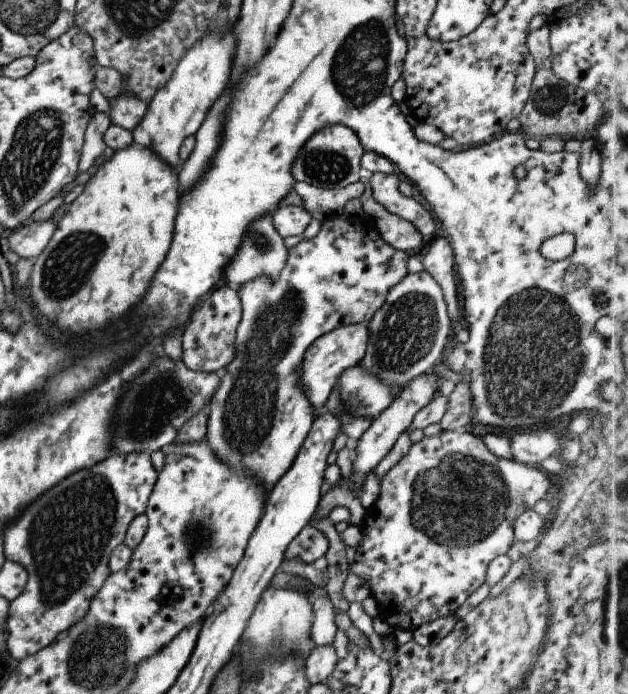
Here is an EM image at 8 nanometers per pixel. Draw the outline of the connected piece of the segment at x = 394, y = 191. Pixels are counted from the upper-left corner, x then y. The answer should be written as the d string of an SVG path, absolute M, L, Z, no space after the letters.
M374 173L368 188L372 190L375 202L386 208L392 215L408 220L426 240L434 238L436 224L430 212L412 197L399 192L399 174Z

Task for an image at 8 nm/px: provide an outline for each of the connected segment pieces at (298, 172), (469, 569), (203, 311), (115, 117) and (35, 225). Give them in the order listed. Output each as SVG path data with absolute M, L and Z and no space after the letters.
M342 124L322 128L322 132L314 134L302 148L294 164L294 178L322 189L342 189L353 183L359 183L361 159L365 149L357 135Z
M443 431L437 436L424 437L418 443L413 443L410 452L406 454L381 480L381 494L378 501L365 510L362 523L358 526L361 531L361 542L356 548L357 554L350 570L360 576L369 586L371 595L379 606L378 616L386 620L394 630L416 631L422 624L432 623L440 618L455 615L456 610L464 604L466 599L482 584L485 583L487 569L490 562L499 555L507 554L514 539L514 522L516 518L532 508L538 500L546 498L553 489L548 474L526 464L518 464L514 459L498 458L486 448L482 438L472 432Z
M225 286L216 288L196 309L191 321L184 326L181 335L184 365L192 371L220 373L233 360L235 337L242 315L236 289Z
M121 90L121 94L110 102L111 125L133 132L148 111L147 104L148 102L138 99L135 95L125 95Z
M52 218L23 225L8 236L10 248L20 257L37 258L52 239L56 228Z

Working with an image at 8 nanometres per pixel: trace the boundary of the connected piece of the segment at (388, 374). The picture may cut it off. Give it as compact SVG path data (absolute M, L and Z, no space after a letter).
M426 271L409 273L398 285L390 288L386 303L368 324L370 337L364 359L360 362L381 381L402 386L430 373L441 361L448 347L453 321L442 288Z

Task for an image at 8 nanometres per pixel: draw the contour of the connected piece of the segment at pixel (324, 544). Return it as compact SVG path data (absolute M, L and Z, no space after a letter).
M308 524L292 540L285 553L285 560L313 564L316 560L325 556L329 548L329 541L325 534L316 527Z

